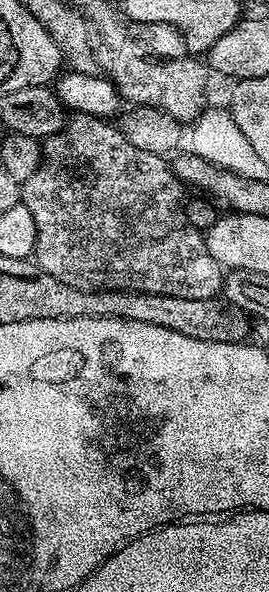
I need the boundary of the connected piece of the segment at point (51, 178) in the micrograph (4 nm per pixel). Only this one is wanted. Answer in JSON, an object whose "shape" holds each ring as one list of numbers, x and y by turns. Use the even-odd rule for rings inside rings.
{"shape":[[74,113,62,126,62,130,45,138,42,145,42,165,33,173,27,181,20,185,20,203,32,211,32,219,36,222,36,247,32,258,35,265,39,265,52,279,60,279,60,283,68,283,68,287,83,289,89,293,100,293,103,289,125,291,127,293,147,293,148,295,172,295,176,299,208,299,217,297,222,292,222,278,224,270,206,246,203,230,192,227,188,223,186,203,187,190,182,180,174,174,171,162,160,155,152,155,148,151,140,151,133,143,122,134,121,128,110,126,109,120]]}

